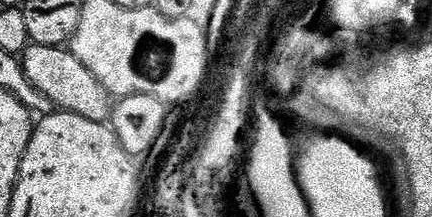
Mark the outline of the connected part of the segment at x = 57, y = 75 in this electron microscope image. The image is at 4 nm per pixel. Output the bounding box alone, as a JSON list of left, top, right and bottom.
[20,44,112,123]

